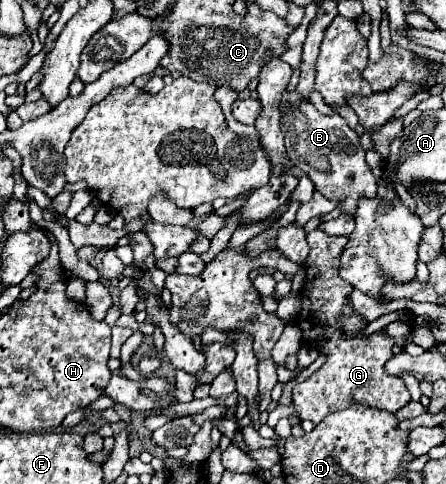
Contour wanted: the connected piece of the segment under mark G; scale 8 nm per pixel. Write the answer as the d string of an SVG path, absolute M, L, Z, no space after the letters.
M317 229L307 235L307 243L311 247L311 253L305 261L307 283L301 299L301 315L295 321L303 331L305 343L321 337L327 339L327 343L319 347L321 353L327 353L327 361L307 381L299 383L293 389L293 405L297 409L297 417L301 421L309 419L317 425L327 415L347 409L349 403L363 405L363 401L367 401L369 407L395 413L411 399L403 380L397 376L385 375L383 371L385 361L393 355L391 347L395 345L395 341L381 333L373 333L365 339L353 337L355 331L365 329L367 321L347 305L347 297L351 295L353 287L337 275L337 259L341 255L341 247L345 247L347 243L347 237L331 237Z

